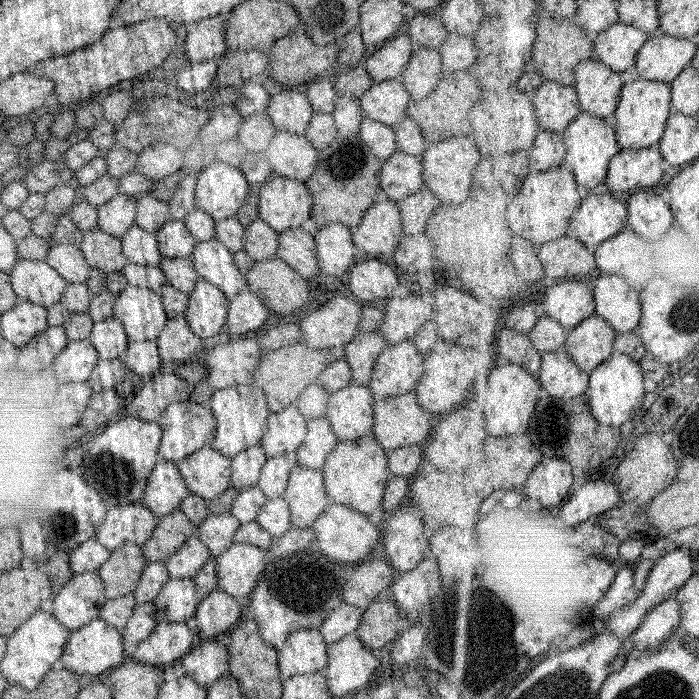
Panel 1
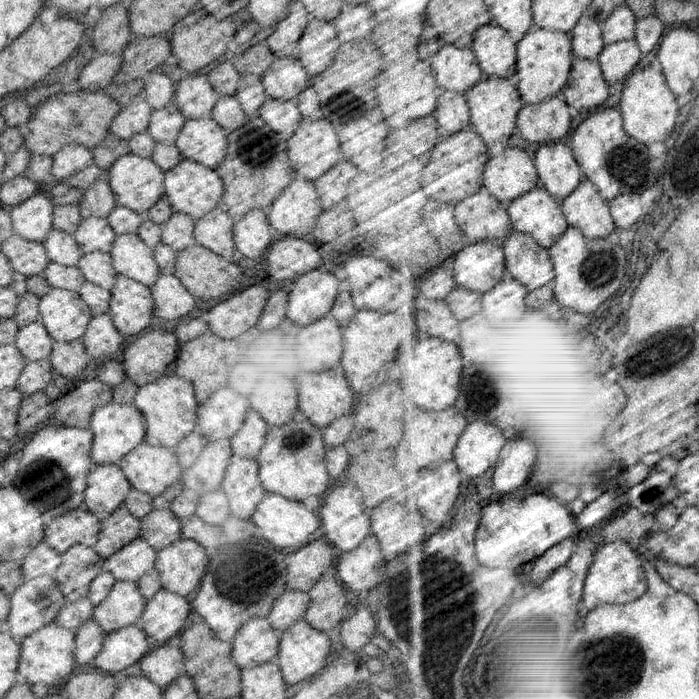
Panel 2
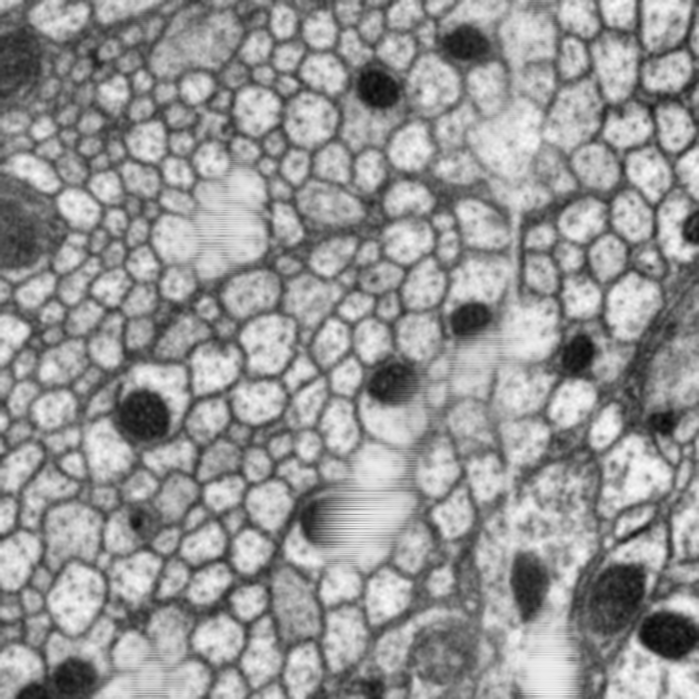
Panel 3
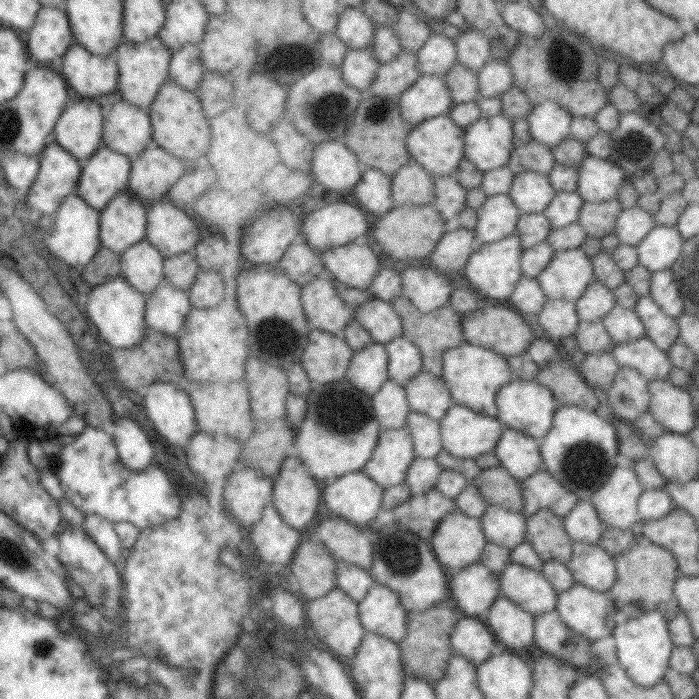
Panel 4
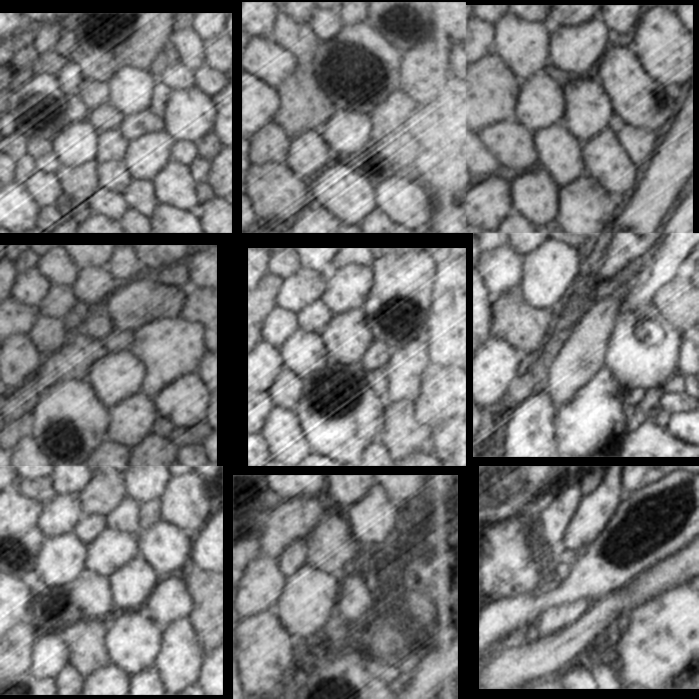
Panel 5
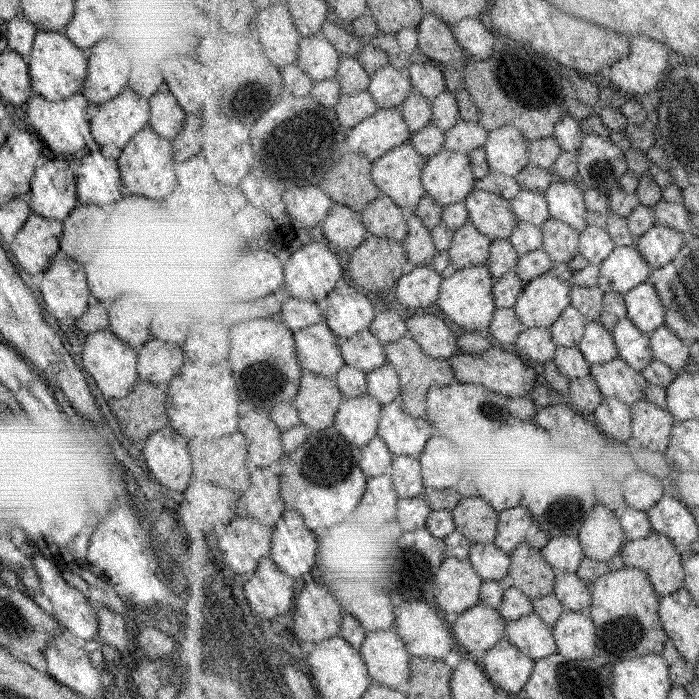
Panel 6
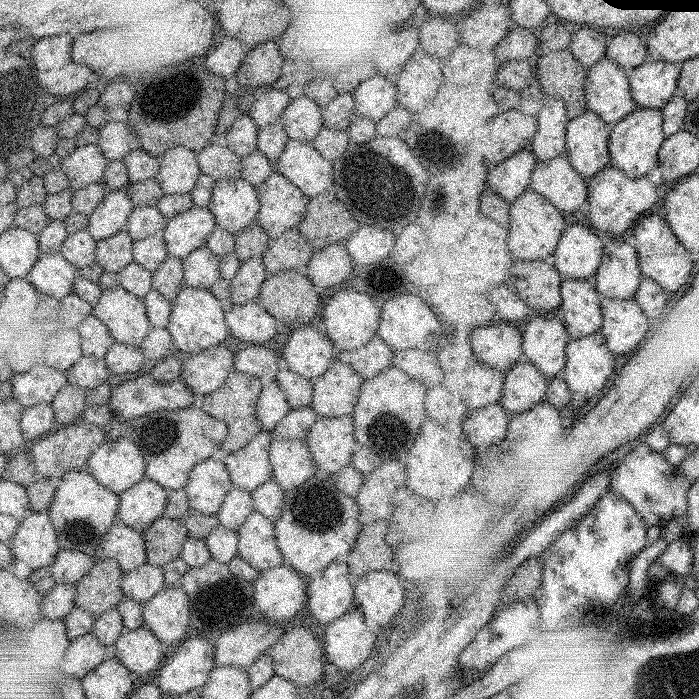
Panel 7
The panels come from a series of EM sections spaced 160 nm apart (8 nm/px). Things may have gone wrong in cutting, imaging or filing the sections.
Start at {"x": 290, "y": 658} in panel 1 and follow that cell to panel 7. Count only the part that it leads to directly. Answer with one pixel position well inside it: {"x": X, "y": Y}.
{"x": 227, "y": 690}

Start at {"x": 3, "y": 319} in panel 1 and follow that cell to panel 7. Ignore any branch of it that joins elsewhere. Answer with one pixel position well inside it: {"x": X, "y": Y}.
{"x": 17, "y": 308}

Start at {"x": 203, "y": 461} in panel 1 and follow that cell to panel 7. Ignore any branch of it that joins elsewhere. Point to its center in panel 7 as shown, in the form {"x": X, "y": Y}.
{"x": 207, "y": 483}

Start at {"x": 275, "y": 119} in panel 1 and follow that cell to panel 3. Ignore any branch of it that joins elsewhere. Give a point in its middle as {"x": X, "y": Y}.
{"x": 319, "y": 32}

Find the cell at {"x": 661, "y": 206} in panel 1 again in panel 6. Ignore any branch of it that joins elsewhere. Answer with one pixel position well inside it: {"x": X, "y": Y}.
{"x": 52, "y": 193}

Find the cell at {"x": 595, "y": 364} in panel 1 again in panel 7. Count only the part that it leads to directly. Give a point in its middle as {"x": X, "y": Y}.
{"x": 526, "y": 386}

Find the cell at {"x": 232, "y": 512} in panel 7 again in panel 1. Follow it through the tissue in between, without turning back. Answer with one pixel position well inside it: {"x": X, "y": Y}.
{"x": 272, "y": 480}

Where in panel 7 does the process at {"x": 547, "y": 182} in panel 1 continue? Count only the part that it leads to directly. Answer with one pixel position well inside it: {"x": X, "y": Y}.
{"x": 537, "y": 225}

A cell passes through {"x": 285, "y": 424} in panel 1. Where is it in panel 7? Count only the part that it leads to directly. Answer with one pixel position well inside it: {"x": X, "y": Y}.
{"x": 271, "y": 406}

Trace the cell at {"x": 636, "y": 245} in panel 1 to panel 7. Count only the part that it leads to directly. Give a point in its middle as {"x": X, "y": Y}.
{"x": 582, "y": 304}

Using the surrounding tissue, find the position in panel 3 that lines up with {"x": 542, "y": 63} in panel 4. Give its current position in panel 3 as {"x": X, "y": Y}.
{"x": 219, "y": 29}

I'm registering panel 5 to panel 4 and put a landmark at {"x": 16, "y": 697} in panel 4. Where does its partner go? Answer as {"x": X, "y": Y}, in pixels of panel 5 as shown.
{"x": 655, "y": 655}

